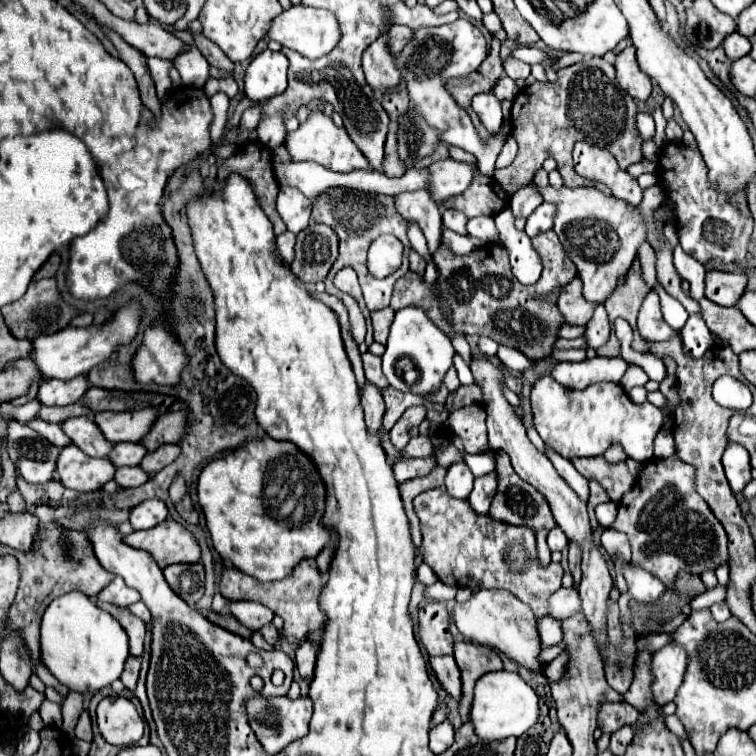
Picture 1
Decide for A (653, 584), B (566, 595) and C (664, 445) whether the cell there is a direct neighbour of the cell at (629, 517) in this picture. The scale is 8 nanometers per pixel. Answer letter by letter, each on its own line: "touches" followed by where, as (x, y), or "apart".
A: touches (650, 573)
B: apart
C: touches (664, 458)

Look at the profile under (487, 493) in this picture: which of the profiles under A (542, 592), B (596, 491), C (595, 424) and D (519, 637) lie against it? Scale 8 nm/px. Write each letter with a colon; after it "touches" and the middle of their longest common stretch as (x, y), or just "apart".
A: touches (474, 510)
B: apart
C: apart
D: apart

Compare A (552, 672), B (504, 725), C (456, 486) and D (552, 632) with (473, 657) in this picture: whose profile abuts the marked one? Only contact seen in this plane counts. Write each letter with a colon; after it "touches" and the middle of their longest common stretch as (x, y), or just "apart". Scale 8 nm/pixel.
A: apart
B: touches (474, 688)
C: apart
D: apart

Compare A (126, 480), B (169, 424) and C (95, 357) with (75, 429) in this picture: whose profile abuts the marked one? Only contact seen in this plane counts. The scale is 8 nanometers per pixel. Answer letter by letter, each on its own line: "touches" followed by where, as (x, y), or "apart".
A: apart
B: apart
C: apart

